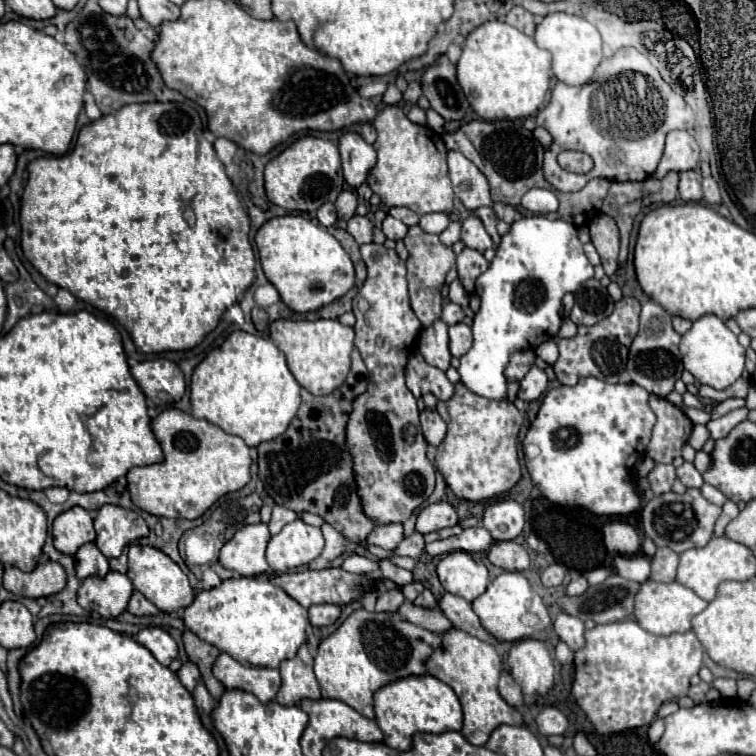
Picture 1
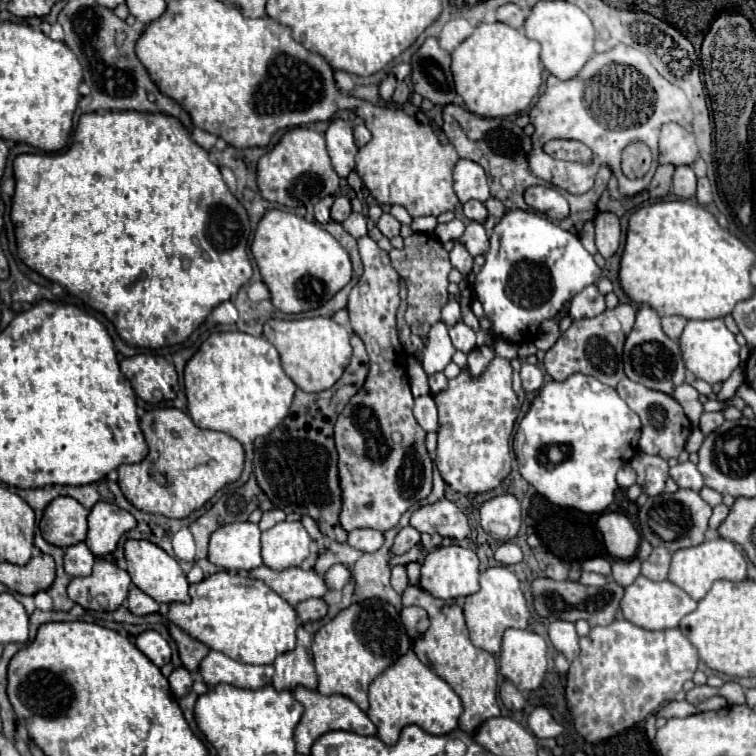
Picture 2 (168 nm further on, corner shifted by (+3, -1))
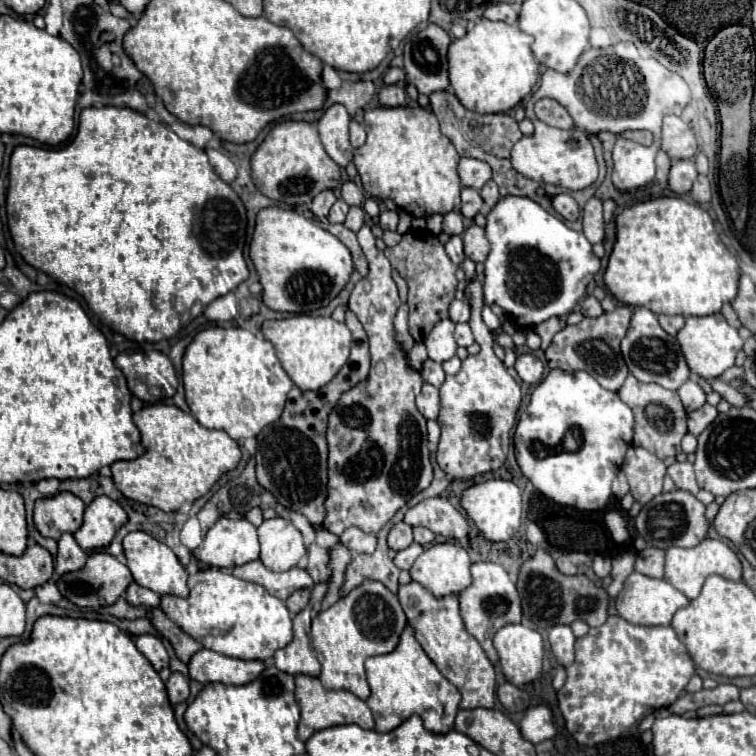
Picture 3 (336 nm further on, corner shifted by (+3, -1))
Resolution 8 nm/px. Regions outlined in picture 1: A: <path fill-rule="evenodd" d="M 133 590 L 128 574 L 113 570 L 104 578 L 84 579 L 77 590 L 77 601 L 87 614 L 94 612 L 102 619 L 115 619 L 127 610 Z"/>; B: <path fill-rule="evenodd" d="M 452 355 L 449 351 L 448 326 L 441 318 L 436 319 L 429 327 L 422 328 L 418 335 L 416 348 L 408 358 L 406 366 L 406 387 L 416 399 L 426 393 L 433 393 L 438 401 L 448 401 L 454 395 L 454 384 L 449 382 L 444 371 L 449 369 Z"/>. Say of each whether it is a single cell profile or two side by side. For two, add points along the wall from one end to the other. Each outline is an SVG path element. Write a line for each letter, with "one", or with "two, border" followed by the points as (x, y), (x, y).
A: one
B: two, border (416, 348), (427, 363), (439, 368), (443, 372)

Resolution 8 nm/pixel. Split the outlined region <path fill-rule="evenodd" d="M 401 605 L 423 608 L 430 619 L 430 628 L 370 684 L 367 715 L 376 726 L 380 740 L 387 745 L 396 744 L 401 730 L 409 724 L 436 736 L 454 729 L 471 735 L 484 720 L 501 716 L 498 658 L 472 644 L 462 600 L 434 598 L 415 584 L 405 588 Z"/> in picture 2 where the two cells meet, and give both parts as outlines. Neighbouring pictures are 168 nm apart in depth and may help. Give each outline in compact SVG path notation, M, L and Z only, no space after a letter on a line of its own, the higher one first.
M415 584L405 588L401 595L401 605L403 608L418 606L428 614L430 628L413 642L412 647L416 657L448 682L460 697L463 711L459 718L459 729L471 735L484 720L501 716L498 697L501 682L498 658L472 644L463 615L462 600L434 598Z
M411 646L406 654L374 678L369 687L368 717L376 726L380 740L387 745L398 742L401 730L409 724L416 724L428 734L442 736L459 729L459 718L463 706L453 688L429 665L416 657Z

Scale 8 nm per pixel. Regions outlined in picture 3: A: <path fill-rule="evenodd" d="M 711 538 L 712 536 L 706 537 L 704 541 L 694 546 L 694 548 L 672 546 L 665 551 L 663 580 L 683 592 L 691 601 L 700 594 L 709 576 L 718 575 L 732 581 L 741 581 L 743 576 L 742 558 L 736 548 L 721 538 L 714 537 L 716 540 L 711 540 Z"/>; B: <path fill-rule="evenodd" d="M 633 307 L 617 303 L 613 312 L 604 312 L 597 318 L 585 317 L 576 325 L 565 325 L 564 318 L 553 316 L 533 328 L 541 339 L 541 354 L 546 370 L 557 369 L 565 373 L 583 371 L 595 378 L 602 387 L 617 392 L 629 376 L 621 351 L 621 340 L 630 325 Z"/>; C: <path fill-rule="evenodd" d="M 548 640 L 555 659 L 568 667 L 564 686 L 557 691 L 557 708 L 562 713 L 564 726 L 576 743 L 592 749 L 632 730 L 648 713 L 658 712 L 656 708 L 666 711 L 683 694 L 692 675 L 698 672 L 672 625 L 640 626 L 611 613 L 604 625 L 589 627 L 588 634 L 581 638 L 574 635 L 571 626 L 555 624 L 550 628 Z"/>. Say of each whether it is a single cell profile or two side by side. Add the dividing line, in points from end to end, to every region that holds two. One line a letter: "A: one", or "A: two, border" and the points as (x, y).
A: one
B: two, border (564, 324), (551, 339), (541, 352)
C: two, border (577, 638), (574, 643), (574, 659), (567, 666)

